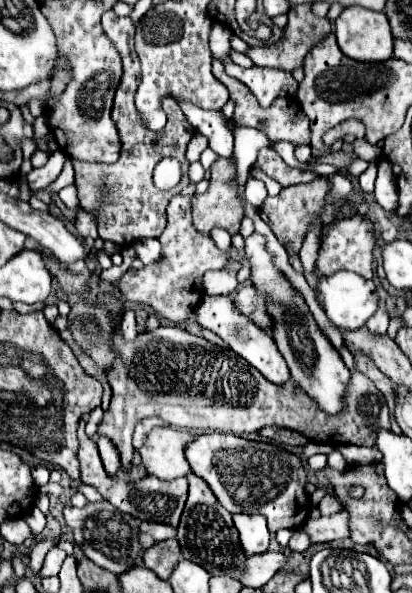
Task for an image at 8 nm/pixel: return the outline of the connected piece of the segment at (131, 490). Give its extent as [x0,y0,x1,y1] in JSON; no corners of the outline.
[79,424,187,528]

